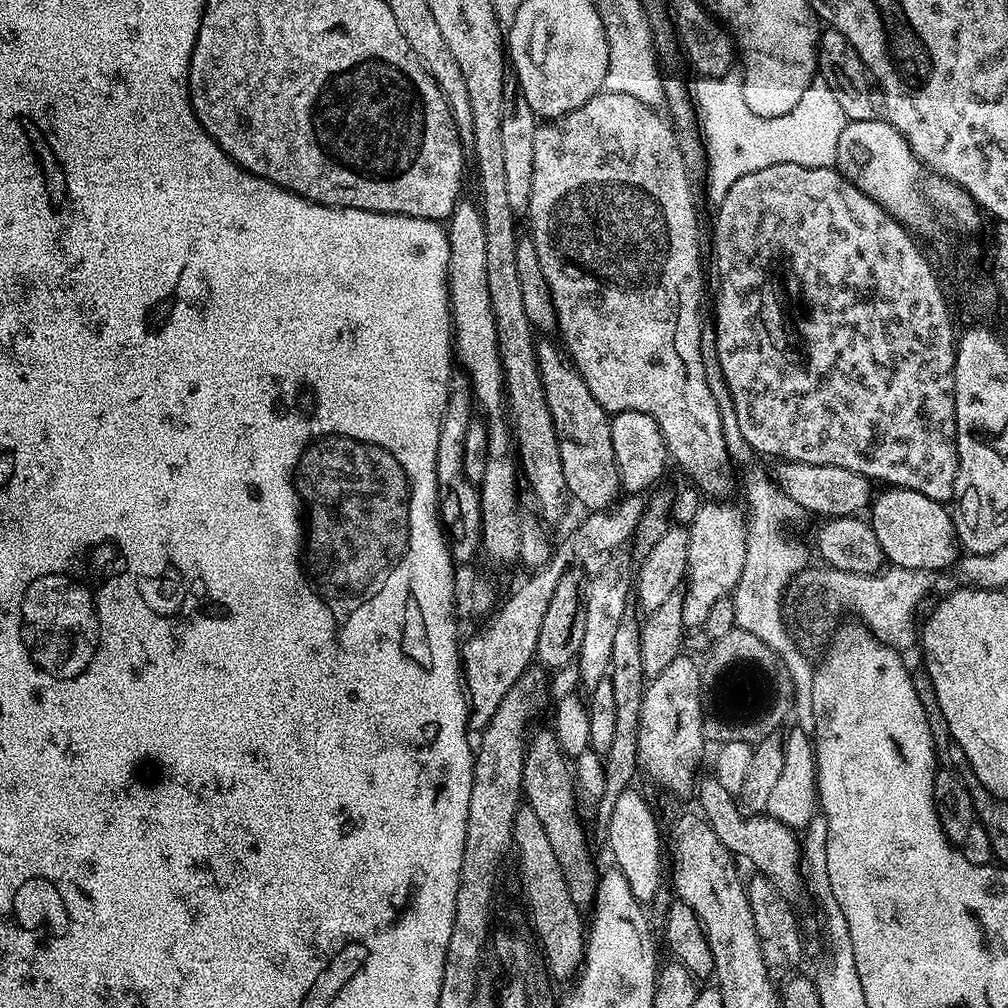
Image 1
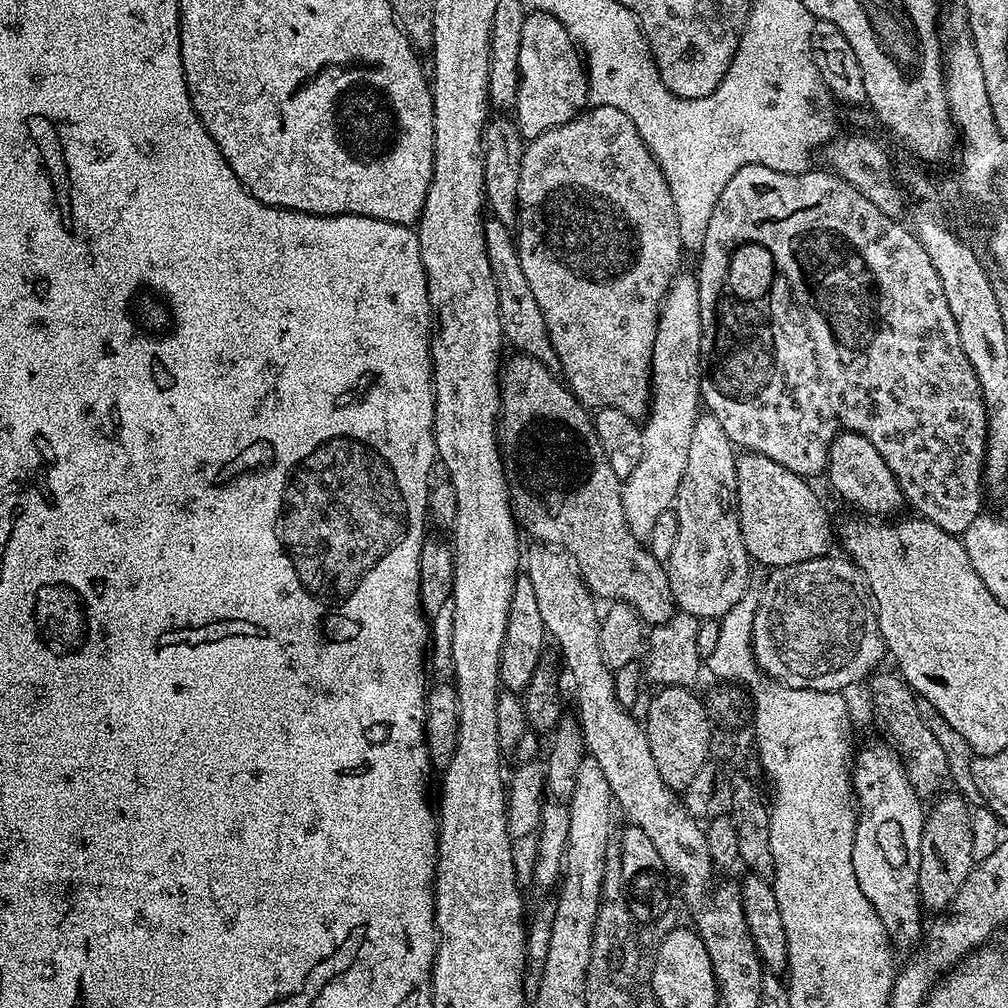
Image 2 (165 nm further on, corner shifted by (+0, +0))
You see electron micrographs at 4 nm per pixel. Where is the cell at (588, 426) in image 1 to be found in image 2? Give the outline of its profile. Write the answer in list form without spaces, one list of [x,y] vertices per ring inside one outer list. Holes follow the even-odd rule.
[[[493,218],[484,221],[484,237],[486,238],[486,258],[490,258],[490,274],[494,274],[494,286],[498,290],[498,318],[502,322],[505,341],[513,344],[517,353],[536,359],[549,370],[557,367],[554,346],[550,342],[550,336],[546,330],[546,320],[542,318],[542,310],[538,310],[538,298],[534,298],[534,290],[530,290],[530,281],[522,271],[522,262],[516,249],[516,237],[513,229]]]

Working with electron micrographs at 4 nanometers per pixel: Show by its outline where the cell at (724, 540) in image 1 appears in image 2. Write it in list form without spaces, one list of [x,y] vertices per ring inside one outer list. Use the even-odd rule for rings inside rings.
[[[711,414],[697,415],[694,432],[690,434],[690,454],[686,457],[686,470],[682,470],[682,482],[678,482],[678,494],[674,511],[677,518],[677,538],[674,550],[666,561],[673,591],[675,607],[682,612],[701,618],[721,618],[745,598],[748,588],[748,564],[750,557],[742,542],[738,510],[736,509],[736,458],[738,452],[732,440],[722,430],[722,422]]]

